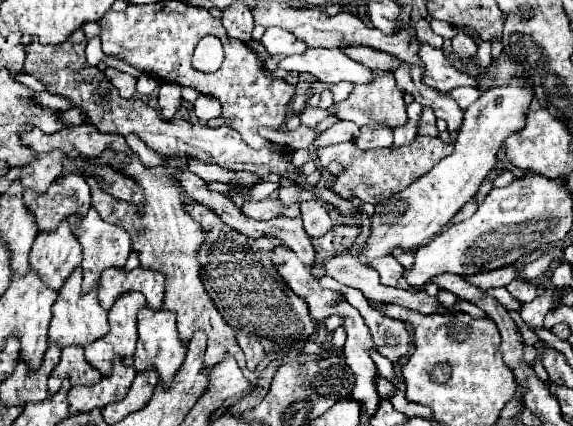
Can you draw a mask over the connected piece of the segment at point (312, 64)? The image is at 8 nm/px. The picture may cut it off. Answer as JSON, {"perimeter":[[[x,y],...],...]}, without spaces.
{"perimeter":[[[308,47],[302,55],[290,55],[282,59],[280,63],[286,71],[296,73],[310,73],[318,81],[334,85],[340,81],[352,81],[352,83],[372,83],[374,73],[372,69],[352,61],[350,57],[344,57],[340,49],[324,49],[324,47]]]}

